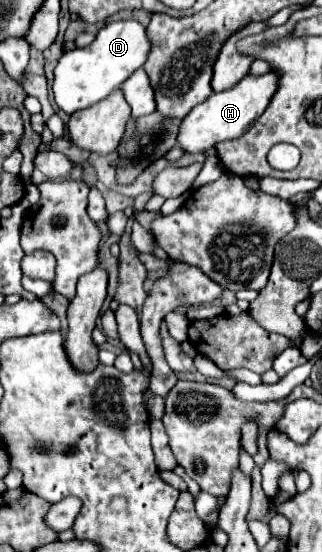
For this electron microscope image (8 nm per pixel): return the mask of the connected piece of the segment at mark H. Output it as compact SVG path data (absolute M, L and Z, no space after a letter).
M268 72L264 76L246 76L230 90L212 94L208 100L194 106L184 116L184 120L180 124L180 132L178 132L180 148L188 154L196 154L196 152L206 152L206 150L214 148L222 140L242 136L250 128L250 124L254 120L258 120L260 114L264 112L264 108L268 106L272 90L276 90L276 74Z

